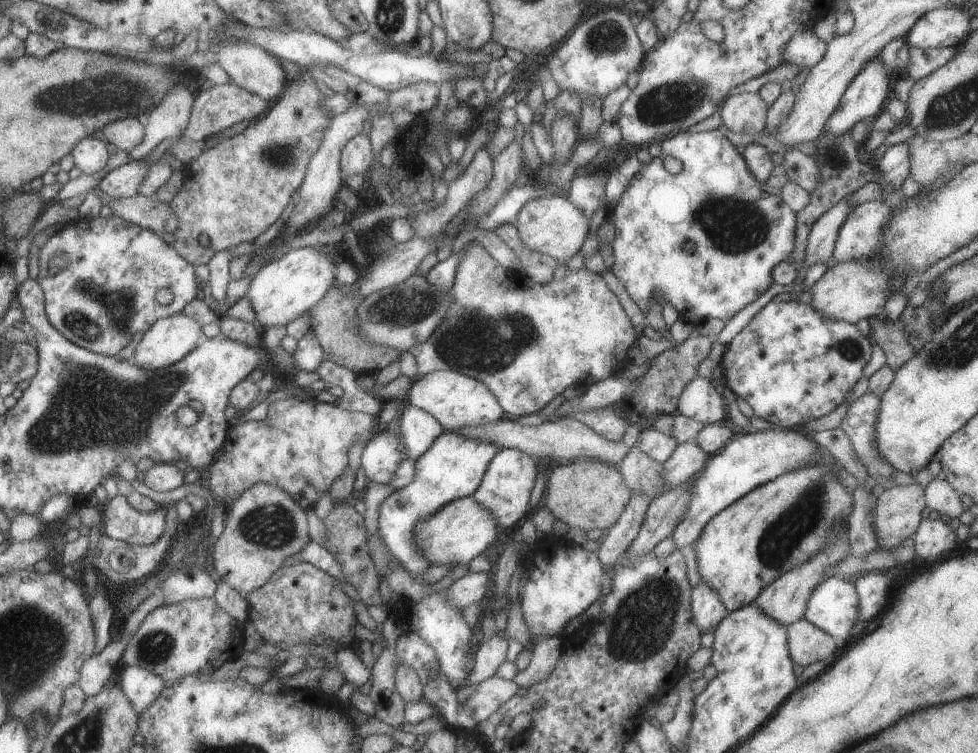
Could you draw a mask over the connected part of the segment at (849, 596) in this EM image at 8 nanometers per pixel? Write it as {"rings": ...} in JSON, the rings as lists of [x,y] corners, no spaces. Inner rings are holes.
{"rings":[[[832,576],[824,579],[810,595],[804,618],[824,632],[848,640],[849,632],[859,620],[859,598],[855,584],[844,576]]]}

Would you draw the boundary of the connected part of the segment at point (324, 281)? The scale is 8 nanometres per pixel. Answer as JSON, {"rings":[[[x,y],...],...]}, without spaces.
{"rings":[[[316,247],[291,249],[285,255],[266,263],[252,278],[247,300],[253,306],[255,317],[264,328],[286,326],[292,320],[309,312],[317,305],[336,279],[337,264]]]}

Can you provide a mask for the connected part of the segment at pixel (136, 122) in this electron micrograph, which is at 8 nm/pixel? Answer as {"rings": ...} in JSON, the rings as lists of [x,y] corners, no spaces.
{"rings":[[[126,117],[108,123],[103,128],[107,141],[120,150],[132,150],[145,137],[145,125],[140,117]]]}

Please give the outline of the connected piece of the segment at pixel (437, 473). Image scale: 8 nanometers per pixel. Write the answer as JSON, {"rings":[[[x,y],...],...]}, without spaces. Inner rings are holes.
{"rings":[[[444,432],[434,439],[432,446],[416,458],[414,480],[386,497],[379,510],[379,531],[383,543],[394,554],[401,566],[416,582],[430,566],[413,542],[413,526],[419,518],[426,518],[449,502],[473,496],[480,486],[490,461],[502,450],[486,439],[465,437],[462,433]]]}

